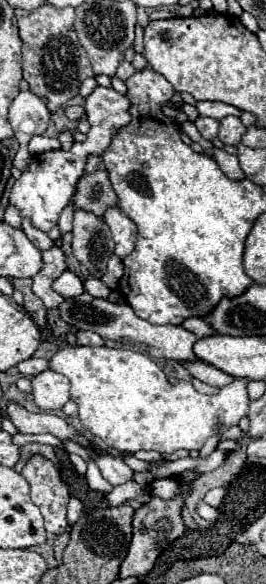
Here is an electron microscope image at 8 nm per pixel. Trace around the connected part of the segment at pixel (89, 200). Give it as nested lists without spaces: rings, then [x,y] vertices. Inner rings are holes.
[[[97,168],[95,172],[85,172],[75,186],[71,202],[75,210],[85,210],[99,218],[105,214],[107,208],[115,208],[117,196],[111,186],[107,170]]]

